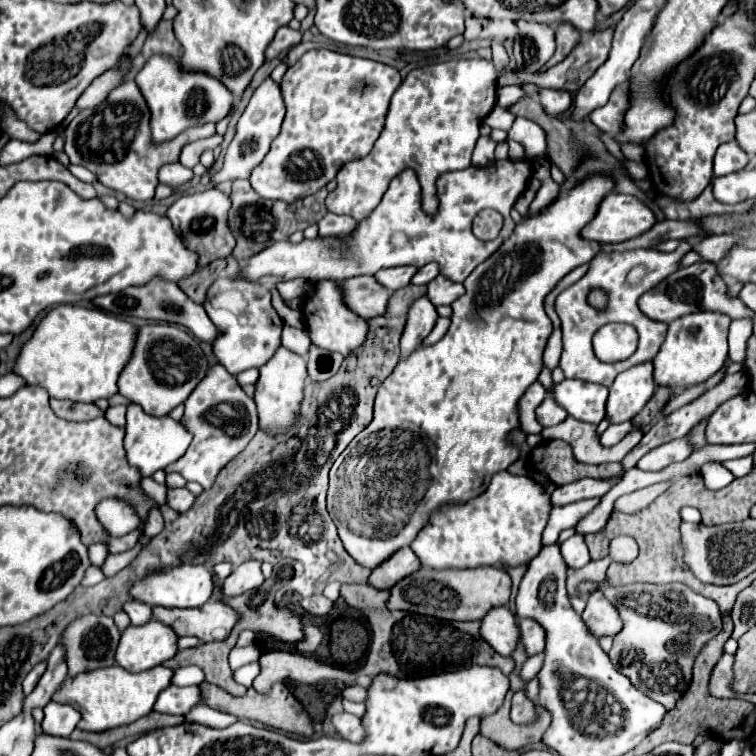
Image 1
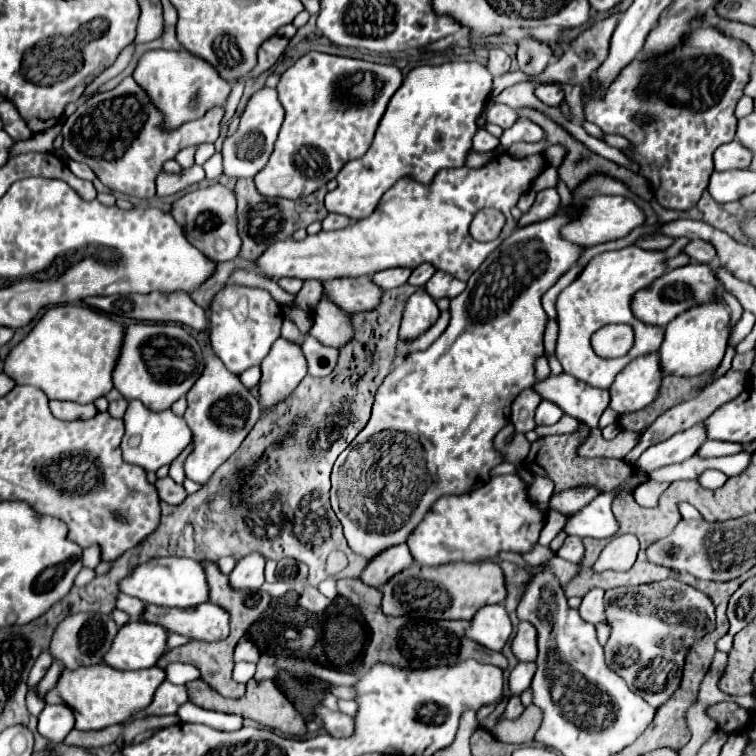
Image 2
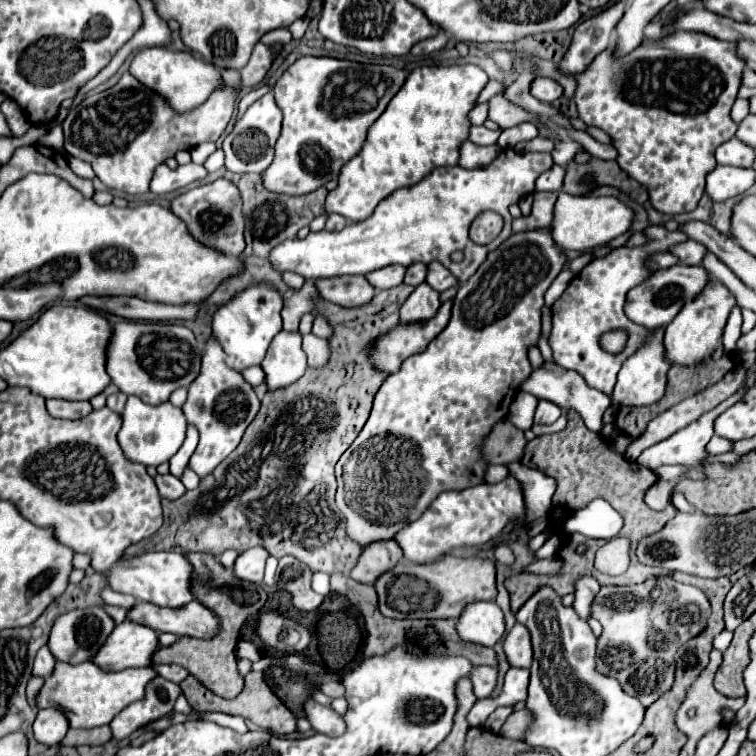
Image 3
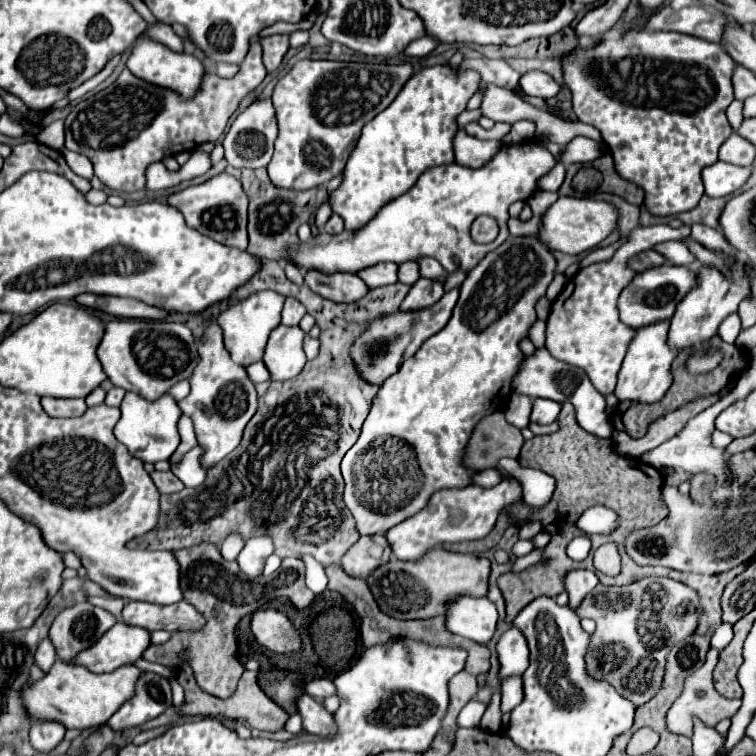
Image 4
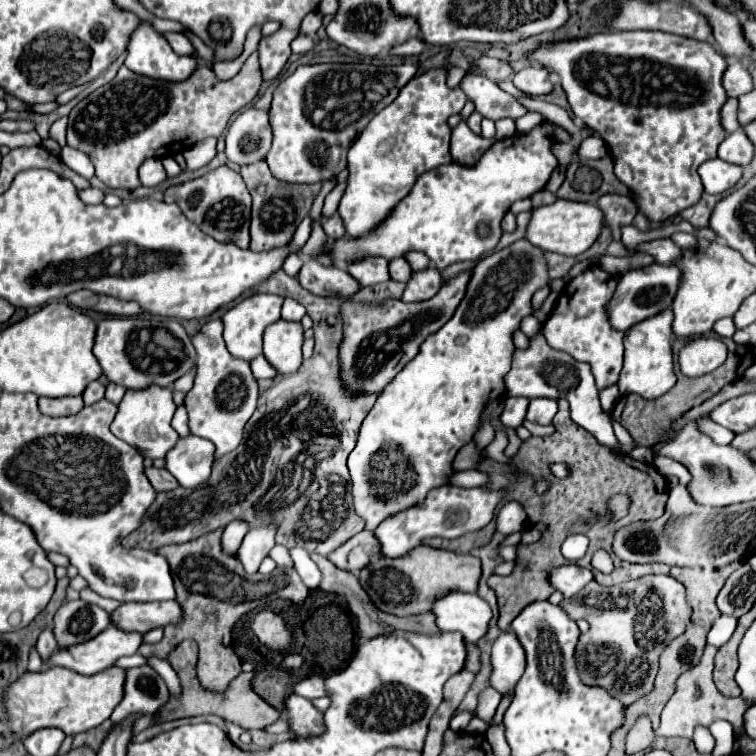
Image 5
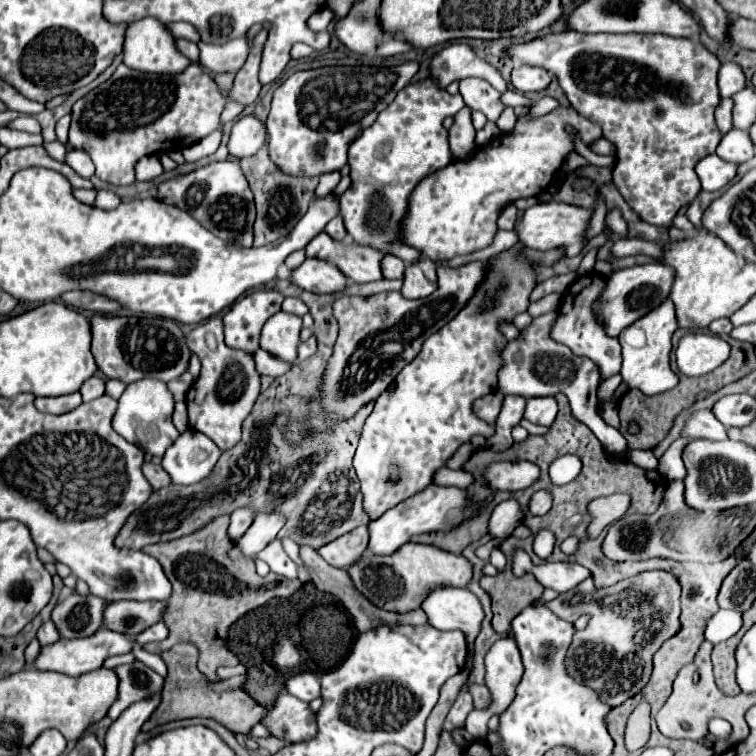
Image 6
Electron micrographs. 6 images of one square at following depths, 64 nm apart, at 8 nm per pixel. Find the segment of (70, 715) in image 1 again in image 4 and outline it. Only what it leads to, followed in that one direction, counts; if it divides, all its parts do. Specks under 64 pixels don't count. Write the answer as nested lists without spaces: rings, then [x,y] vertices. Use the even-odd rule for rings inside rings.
[[[40,720],[40,724],[32,724],[30,742],[38,752],[48,754],[66,734],[64,724],[56,724],[56,720]]]

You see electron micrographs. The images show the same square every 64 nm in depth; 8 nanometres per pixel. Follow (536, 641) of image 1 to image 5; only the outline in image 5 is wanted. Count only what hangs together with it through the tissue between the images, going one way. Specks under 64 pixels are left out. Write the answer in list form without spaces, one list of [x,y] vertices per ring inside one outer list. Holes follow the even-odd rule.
[[[506,630],[498,636],[492,646],[492,676],[490,684],[502,696],[510,692],[520,676],[524,674],[524,648],[512,630]]]

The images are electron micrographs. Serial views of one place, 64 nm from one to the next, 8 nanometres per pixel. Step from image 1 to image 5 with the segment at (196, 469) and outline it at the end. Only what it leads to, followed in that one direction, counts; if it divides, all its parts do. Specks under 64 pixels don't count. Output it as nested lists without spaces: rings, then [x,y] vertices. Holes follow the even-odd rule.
[[[220,320],[204,324],[202,330],[192,336],[192,344],[198,352],[196,378],[192,390],[184,398],[184,406],[190,418],[190,432],[204,440],[210,440],[216,446],[216,458],[220,458],[240,444],[244,424],[256,410],[258,384],[250,372],[250,364],[232,358],[226,350]]]

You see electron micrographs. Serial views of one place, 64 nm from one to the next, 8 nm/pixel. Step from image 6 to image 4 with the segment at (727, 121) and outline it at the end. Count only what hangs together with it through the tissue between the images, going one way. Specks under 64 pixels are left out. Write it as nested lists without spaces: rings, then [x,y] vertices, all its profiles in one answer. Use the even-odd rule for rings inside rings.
[[[734,100],[734,102],[728,106],[726,116],[728,116],[730,126],[732,126],[734,130],[738,130],[738,128],[740,128],[740,124],[742,124],[742,120],[744,120],[744,102]]]

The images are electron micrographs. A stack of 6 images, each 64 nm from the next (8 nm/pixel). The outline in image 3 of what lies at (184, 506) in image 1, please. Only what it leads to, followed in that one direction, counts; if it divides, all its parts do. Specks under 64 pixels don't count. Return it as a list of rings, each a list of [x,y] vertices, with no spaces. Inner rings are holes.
[[[158,474],[154,480],[156,480],[156,486],[158,486],[162,498],[178,500],[178,498],[186,492],[184,484],[182,484],[180,480],[176,480],[174,476],[170,476],[170,474],[166,474],[166,476],[160,476],[160,474]]]

